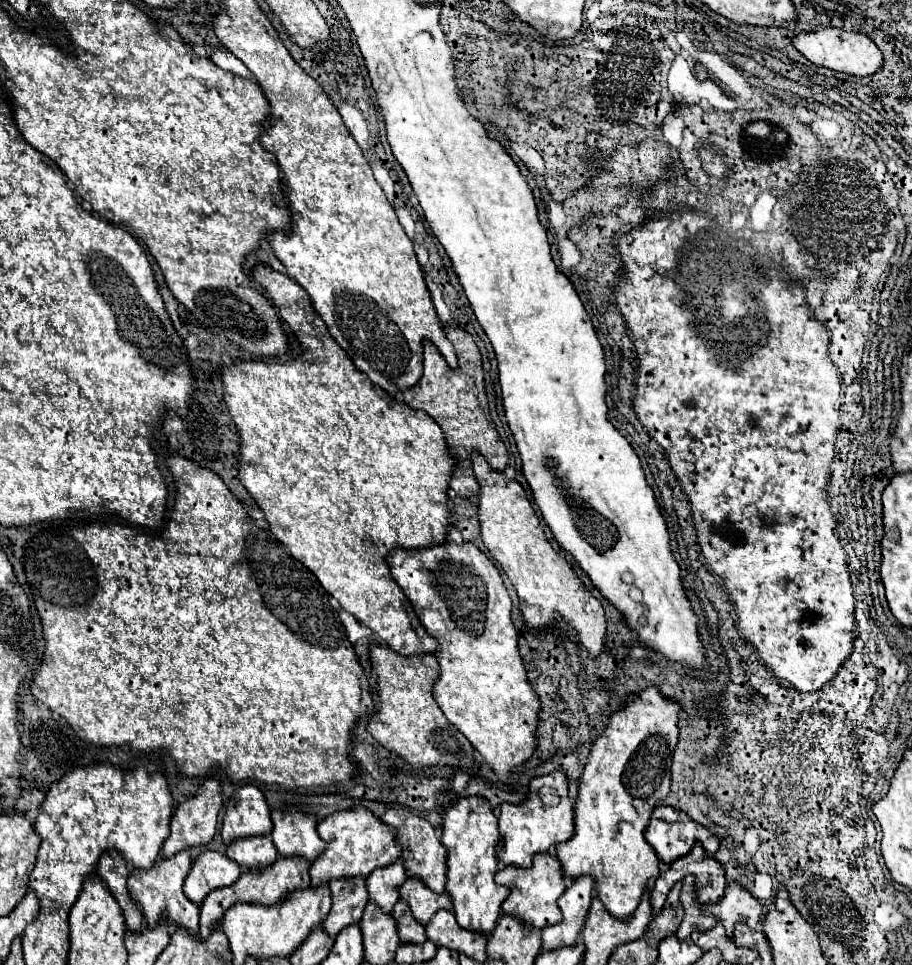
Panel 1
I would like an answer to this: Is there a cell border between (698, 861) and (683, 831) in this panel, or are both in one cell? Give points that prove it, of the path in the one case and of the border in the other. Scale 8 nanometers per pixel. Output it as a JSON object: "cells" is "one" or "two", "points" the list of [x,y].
{"cells":"two","points":[[665,867],[677,858],[682,858],[689,854],[693,846],[698,843],[709,856],[714,857]]}

